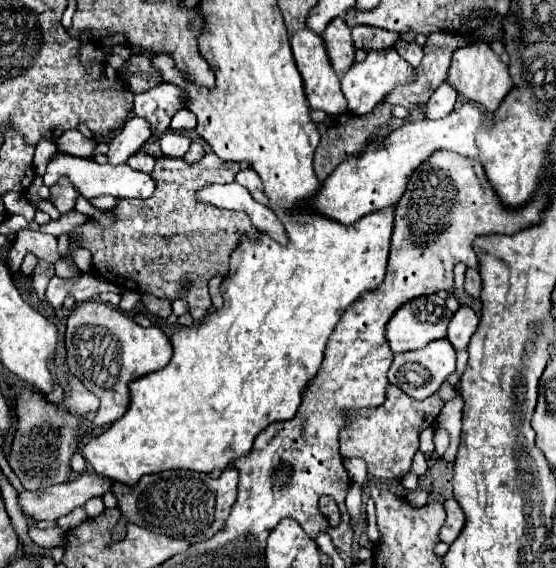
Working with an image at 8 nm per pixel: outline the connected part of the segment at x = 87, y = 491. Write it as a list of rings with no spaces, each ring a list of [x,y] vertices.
[[[94,472],[82,474],[72,482],[56,484],[52,488],[36,490],[36,492],[20,492],[18,504],[22,512],[26,512],[36,522],[40,520],[58,520],[66,516],[76,506],[84,506],[86,500],[94,496],[102,496],[112,486],[110,480],[96,476]]]

